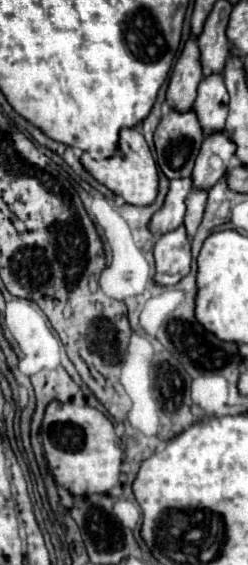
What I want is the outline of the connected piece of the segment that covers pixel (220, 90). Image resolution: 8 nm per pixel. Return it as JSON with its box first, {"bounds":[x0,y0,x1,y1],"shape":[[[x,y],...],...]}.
{"bounds":[193,74,229,136],"shape":[[[211,74],[199,82],[193,110],[197,110],[197,120],[201,122],[201,130],[205,130],[205,136],[223,132],[227,104],[229,94],[221,74]]]}

